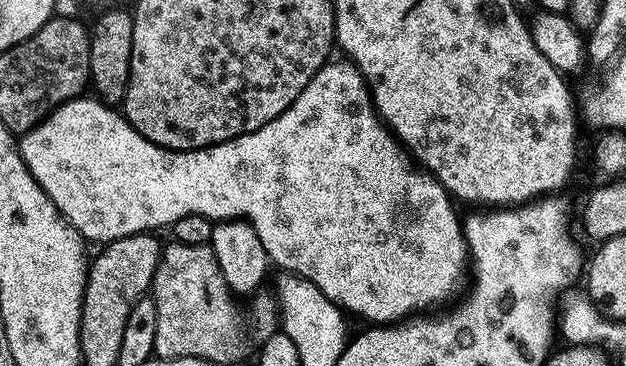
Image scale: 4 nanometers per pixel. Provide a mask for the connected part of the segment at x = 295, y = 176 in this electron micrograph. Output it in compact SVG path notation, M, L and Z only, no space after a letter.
M332 59L330 62L324 64L322 68L320 68L318 74L316 74L315 77L309 82L309 86L305 86L305 90L301 90L301 94L293 102L293 106L289 106L289 110L285 110L282 112L282 114L280 114L280 116L273 118L273 122L269 122L265 126L261 126L257 130L253 130L247 136L239 136L236 140L227 140L224 144L213 144L210 148L197 148L189 152L172 152L169 148L162 148L161 146L157 146L153 142L146 140L145 137L142 136L142 134L138 132L138 130L134 128L131 123L128 122L126 116L120 114L114 107L104 104L103 101L98 98L90 98L91 100L87 100L88 98L80 98L77 100L70 100L70 102L67 104L62 104L62 106L60 106L60 108L56 108L55 111L52 112L51 115L43 121L43 123L38 124L38 126L35 127L32 132L26 133L26 135L24 135L22 139L18 141L17 147L19 149L19 153L23 155L25 166L29 171L31 171L35 181L37 181L37 183L43 187L45 194L53 203L55 203L60 214L62 214L63 217L66 218L68 222L70 222L72 226L79 231L79 234L83 237L84 241L91 242L91 240L103 240L102 242L110 242L113 240L120 240L126 236L135 236L139 232L146 232L151 234L156 230L159 230L155 228L164 227L163 229L166 229L168 226L175 224L181 218L185 218L186 216L204 216L205 219L212 222L233 220L236 219L236 217L246 218L249 223L252 224L252 226L257 230L257 238L261 238L261 246L265 246L268 261L270 261L274 267L276 264L277 267L283 268L279 270L282 270L284 273L290 274L292 276L297 276L300 280L308 280L313 286L319 287L329 300L332 300L335 302L335 304L342 306L348 313L350 313L349 311L356 312L357 315L364 316L365 319L371 320L367 322L370 322L375 326L390 326L396 322L402 321L404 318L410 317L412 315L411 308L419 308L415 310L426 309L423 308L426 306L426 304L435 304L438 302L438 300L445 299L446 296L449 295L450 292L458 286L459 279L461 279L463 276L463 268L465 272L465 267L469 262L467 241L463 239L463 229L461 227L460 217L455 217L454 206L456 207L456 205L453 203L452 197L442 188L441 185L439 185L439 181L436 180L430 172L424 170L422 167L419 167L419 169L414 168L414 166L411 165L412 157L408 155L408 153L405 151L404 145L400 143L395 133L392 132L391 129L383 123L383 120L379 116L378 112L376 112L375 102L371 98L371 89L367 83L366 76L364 76L361 71L360 65L355 62L350 64L350 62L347 60L334 60L335 59Z

